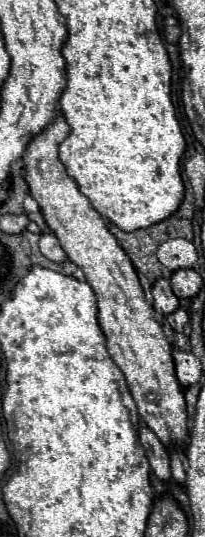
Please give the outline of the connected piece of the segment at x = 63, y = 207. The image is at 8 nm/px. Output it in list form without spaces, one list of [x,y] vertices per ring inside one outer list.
[[[58,113],[54,121],[28,143],[22,155],[28,193],[40,205],[46,225],[58,237],[68,259],[84,271],[86,281],[94,289],[98,299],[98,321],[108,341],[108,353],[122,369],[142,421],[164,445],[174,443],[178,445],[176,449],[182,449],[182,439],[188,433],[188,415],[184,393],[174,373],[172,345],[162,333],[160,323],[154,319],[152,305],[146,303],[130,257],[108,231],[102,217],[92,209],[90,201],[78,191],[74,179],[66,175],[66,169],[58,159],[58,147],[68,135],[70,125],[64,115]]]

